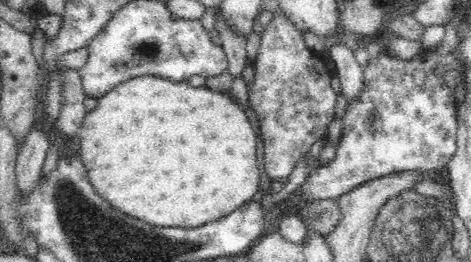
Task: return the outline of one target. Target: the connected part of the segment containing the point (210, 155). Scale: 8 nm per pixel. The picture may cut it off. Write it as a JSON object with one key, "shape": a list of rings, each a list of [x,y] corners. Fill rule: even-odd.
{"shape":[[[144,76],[133,77],[128,81],[110,90],[104,97],[97,98],[97,106],[85,115],[82,127],[79,130],[79,139],[76,143],[78,156],[88,170],[94,190],[102,195],[110,205],[120,209],[122,213],[130,215],[156,227],[176,226],[177,228],[192,229],[212,221],[218,221],[230,215],[236,209],[249,203],[259,191],[260,165],[256,156],[258,135],[244,113],[244,107],[228,92],[214,91],[207,86],[193,87],[188,82],[175,82],[169,78]]]}

